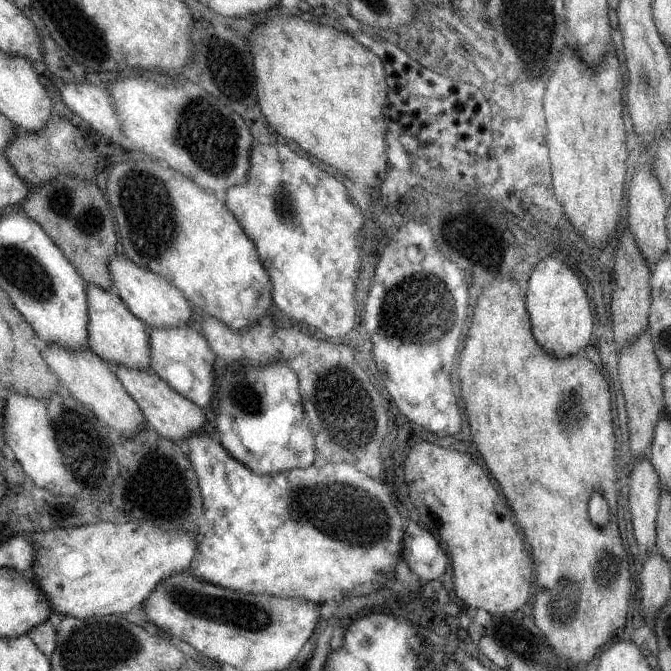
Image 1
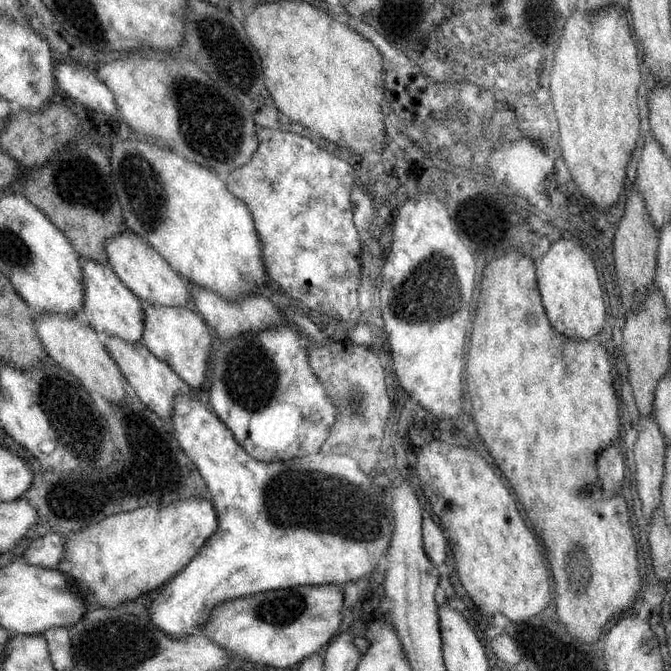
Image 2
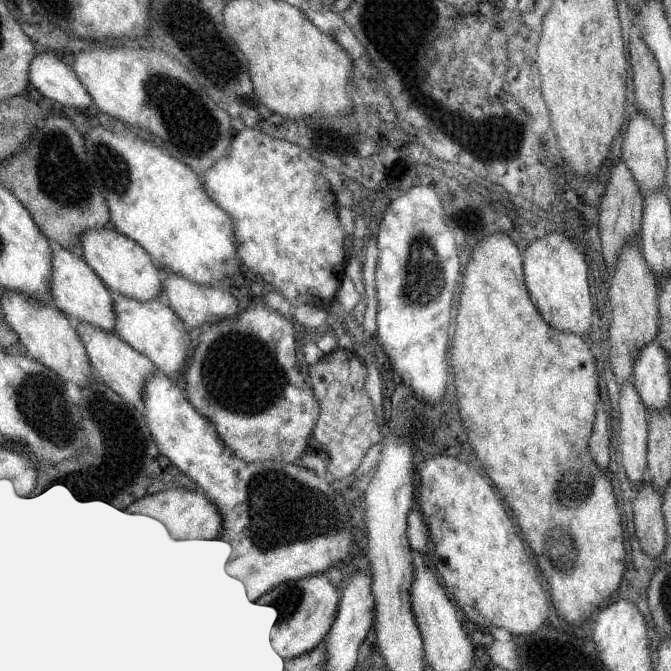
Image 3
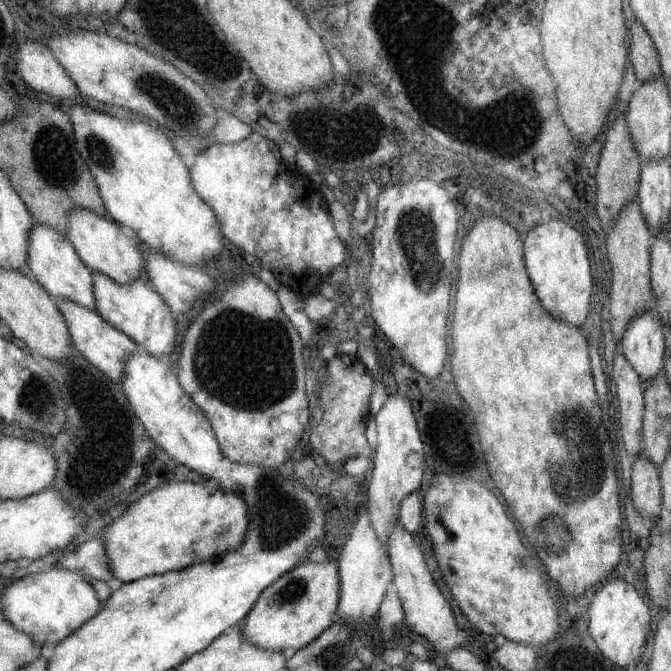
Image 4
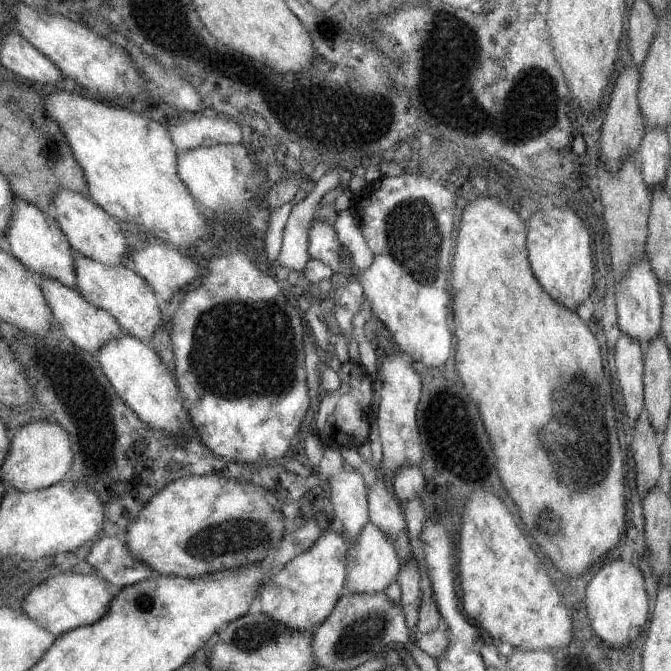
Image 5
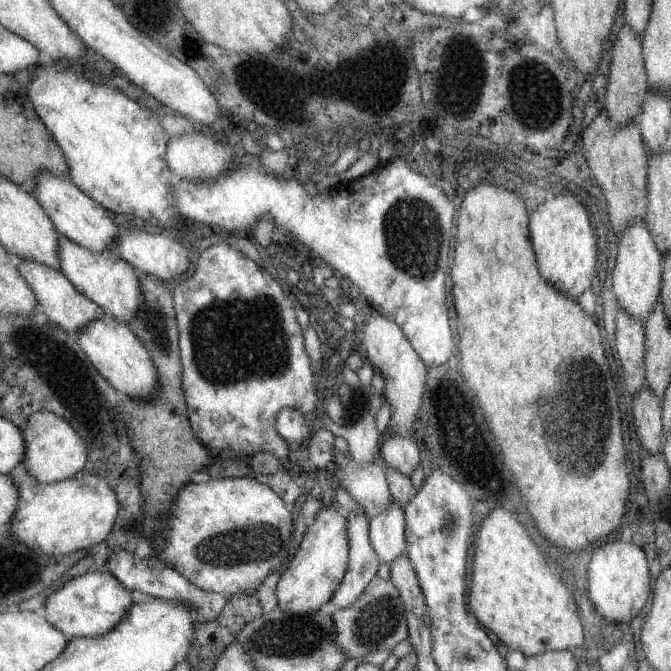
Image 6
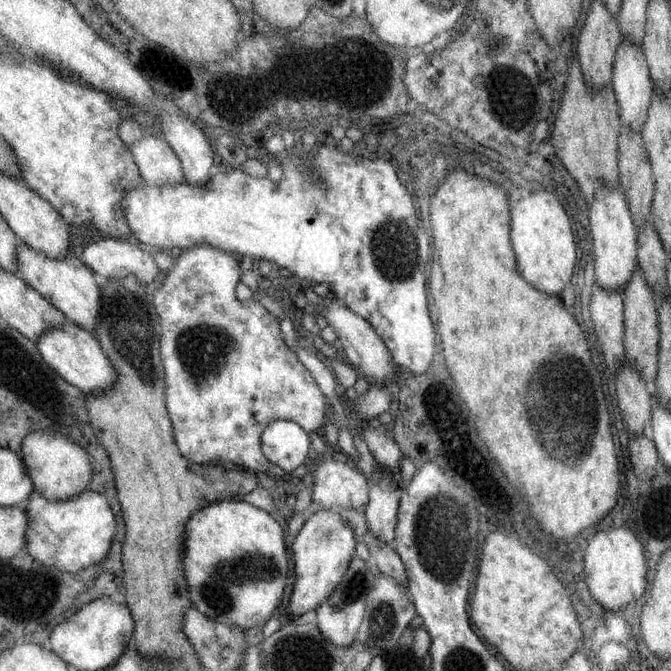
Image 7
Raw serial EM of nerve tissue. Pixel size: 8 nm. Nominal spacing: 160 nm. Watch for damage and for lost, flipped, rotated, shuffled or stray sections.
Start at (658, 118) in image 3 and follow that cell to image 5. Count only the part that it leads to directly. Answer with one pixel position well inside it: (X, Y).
(642, 24)

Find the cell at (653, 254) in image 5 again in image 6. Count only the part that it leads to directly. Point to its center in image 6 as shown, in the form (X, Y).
(660, 218)

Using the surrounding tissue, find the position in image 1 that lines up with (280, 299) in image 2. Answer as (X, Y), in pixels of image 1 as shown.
(269, 304)

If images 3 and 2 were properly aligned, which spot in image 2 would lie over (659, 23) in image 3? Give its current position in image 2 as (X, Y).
(670, 19)

